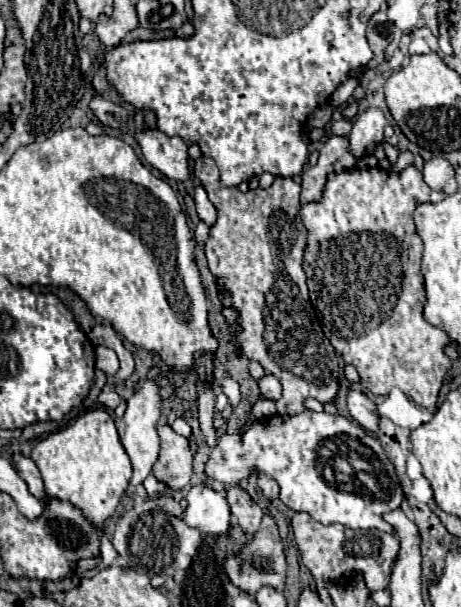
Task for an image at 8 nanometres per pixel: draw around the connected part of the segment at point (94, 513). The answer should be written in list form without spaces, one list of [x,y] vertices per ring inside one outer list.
[[[102,408],[86,412],[68,428],[40,440],[32,450],[32,460],[36,462],[42,474],[46,494],[58,500],[72,502],[84,512],[84,516],[92,524],[96,524],[102,544],[100,546],[102,564],[80,576],[80,578],[92,578],[96,572],[108,568],[118,558],[118,552],[114,550],[112,542],[108,542],[108,536],[104,534],[102,528],[104,520],[116,512],[132,476],[132,464],[120,442],[114,418]]]

